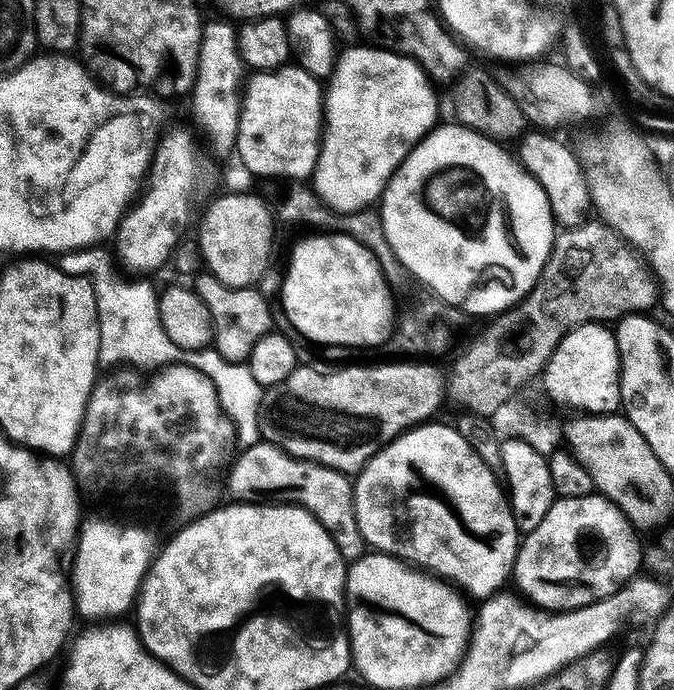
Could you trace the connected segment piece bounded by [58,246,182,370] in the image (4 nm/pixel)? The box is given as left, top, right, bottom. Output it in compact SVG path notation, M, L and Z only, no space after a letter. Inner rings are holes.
M104 246L75 248L59 257L59 267L87 276L92 282L98 306L98 326L100 327L100 362L108 370L117 366L131 366L136 370L144 368L163 369L181 359L182 349L166 334L160 321L160 302L157 289L152 289L151 279L132 278L127 280L116 269L118 260ZM115 364L120 364L116 365ZM113 367L113 368L112 368Z

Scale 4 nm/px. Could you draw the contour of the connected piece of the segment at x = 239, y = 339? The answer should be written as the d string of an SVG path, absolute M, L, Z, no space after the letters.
M207 270L201 271L195 277L194 290L198 298L202 298L206 310L210 310L214 350L231 364L247 361L254 346L258 346L258 342L266 333L273 331L272 308L258 289L256 286L231 288L218 282L218 278L214 278Z

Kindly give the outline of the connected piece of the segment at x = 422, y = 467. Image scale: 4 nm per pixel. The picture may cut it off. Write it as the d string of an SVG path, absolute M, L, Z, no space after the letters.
M436 422L418 424L416 427L408 429L407 432L400 433L385 448L381 448L379 452L374 453L368 459L367 464L360 469L354 480L358 530L369 549L382 552L385 556L394 556L396 559L404 561L405 564L415 566L417 569L423 570L433 577L439 578L444 582L451 582L461 593L467 594L466 592L469 592L476 599L476 602L483 602L488 597L497 595L503 589L500 587L503 586L504 579L507 576L509 579L516 563L516 549L520 546L522 533L514 522L512 506L506 499L505 489L502 487L497 473L492 472L490 466L486 466L486 462L482 462L482 458L478 458L474 454L474 450L466 442L466 438L462 438L462 434L458 434L455 426L451 423L432 423Z

